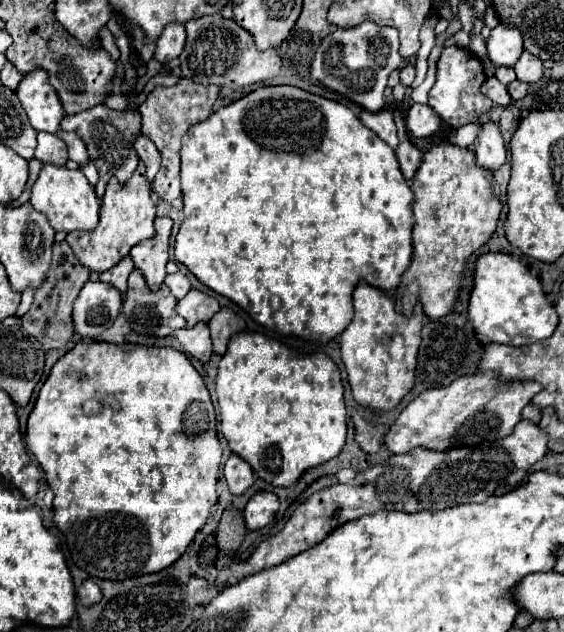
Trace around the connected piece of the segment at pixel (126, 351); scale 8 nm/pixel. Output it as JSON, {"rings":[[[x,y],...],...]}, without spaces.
{"rings":[[[77,343],[67,355],[63,355],[43,383],[35,407],[27,421],[25,433],[27,449],[35,455],[35,461],[45,471],[45,479],[55,493],[53,497],[53,521],[67,537],[71,559],[77,567],[89,575],[109,581],[123,581],[157,573],[173,565],[185,549],[191,545],[195,533],[205,525],[211,515],[211,507],[217,503],[217,471],[221,461],[221,443],[217,439],[217,419],[209,397],[209,391],[191,365],[191,361],[173,347],[141,347],[141,345],[111,345],[111,343]]]}

